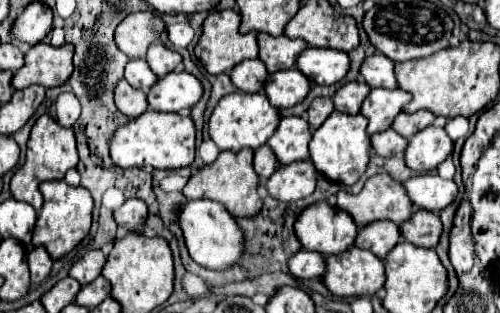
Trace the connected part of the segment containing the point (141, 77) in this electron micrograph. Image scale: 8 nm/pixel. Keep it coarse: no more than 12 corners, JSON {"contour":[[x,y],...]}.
{"contour":[[130,60],[124,78],[148,92],[158,80],[146,60]]}

